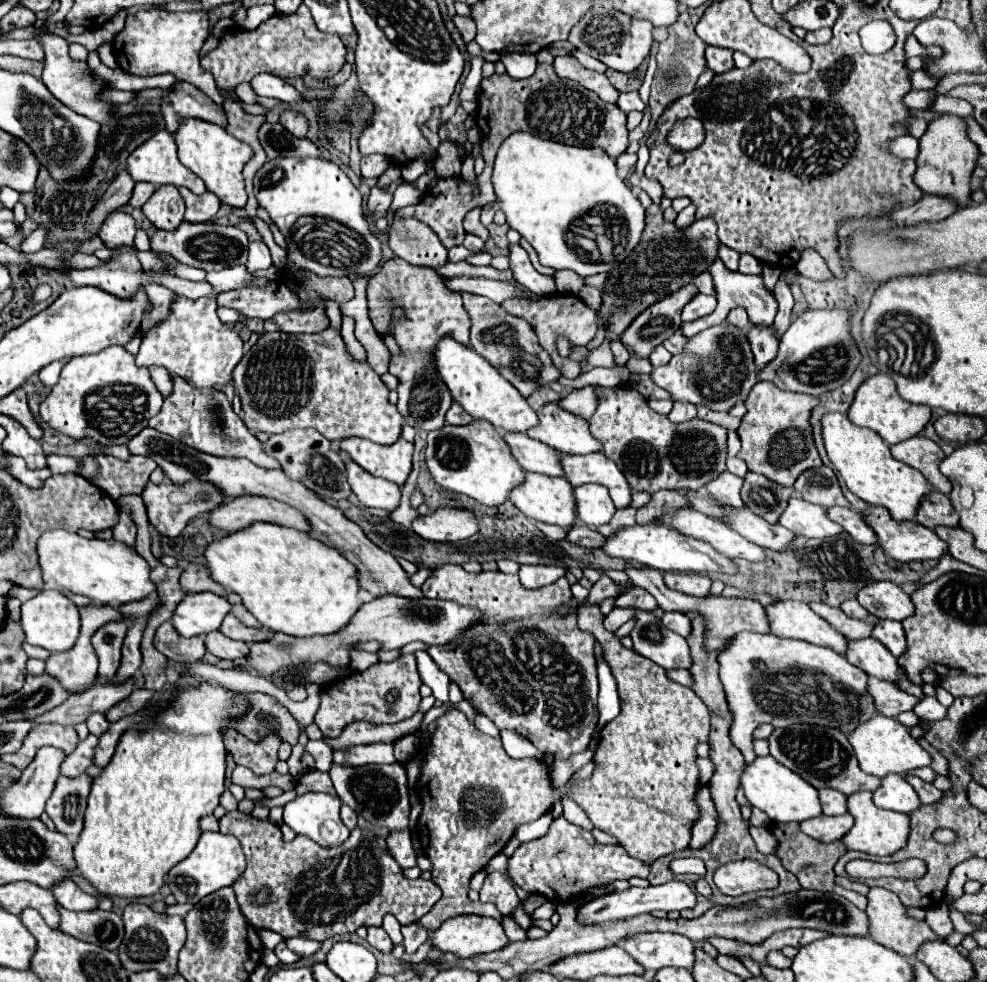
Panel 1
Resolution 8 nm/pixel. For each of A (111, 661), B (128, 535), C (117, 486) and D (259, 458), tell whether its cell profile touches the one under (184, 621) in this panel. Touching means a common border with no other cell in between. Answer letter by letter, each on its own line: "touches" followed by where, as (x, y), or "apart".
A: apart
B: apart
C: apart
D: apart

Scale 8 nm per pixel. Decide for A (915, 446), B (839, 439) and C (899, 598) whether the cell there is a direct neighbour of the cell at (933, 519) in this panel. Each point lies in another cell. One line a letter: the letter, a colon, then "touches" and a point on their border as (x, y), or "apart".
A: touches (939, 491)
B: touches (920, 501)
C: apart

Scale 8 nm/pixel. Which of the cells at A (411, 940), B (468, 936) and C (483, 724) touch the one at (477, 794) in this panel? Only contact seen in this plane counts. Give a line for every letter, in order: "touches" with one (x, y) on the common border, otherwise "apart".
A: touches (423, 927)
B: touches (463, 914)
C: touches (484, 733)

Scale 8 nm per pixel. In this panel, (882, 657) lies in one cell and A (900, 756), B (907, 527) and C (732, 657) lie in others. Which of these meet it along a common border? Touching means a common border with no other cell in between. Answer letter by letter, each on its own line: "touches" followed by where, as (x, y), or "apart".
A: apart
B: apart
C: touches (854, 665)

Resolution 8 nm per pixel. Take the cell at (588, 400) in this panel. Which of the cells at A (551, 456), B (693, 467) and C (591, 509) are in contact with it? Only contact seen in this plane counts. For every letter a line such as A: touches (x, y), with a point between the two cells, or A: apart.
A: apart
B: touches (598, 404)
C: apart

